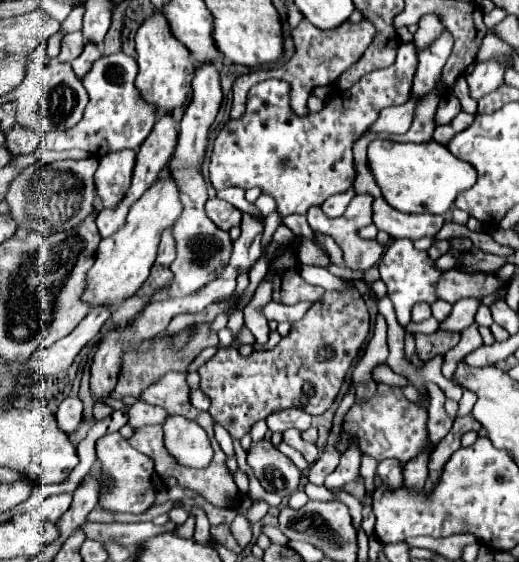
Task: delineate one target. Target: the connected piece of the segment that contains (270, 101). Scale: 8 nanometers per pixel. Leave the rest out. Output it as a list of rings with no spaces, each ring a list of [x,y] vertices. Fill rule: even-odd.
[[[402,43],[396,61],[380,71],[364,75],[352,89],[334,89],[326,107],[308,117],[298,117],[290,107],[290,86],[278,79],[254,85],[248,93],[246,113],[238,121],[228,121],[218,133],[210,157],[210,183],[216,191],[226,187],[260,187],[276,199],[284,215],[306,213],[312,205],[322,205],[328,197],[344,193],[354,183],[352,143],[390,105],[402,105],[410,97],[416,73],[416,47]]]

